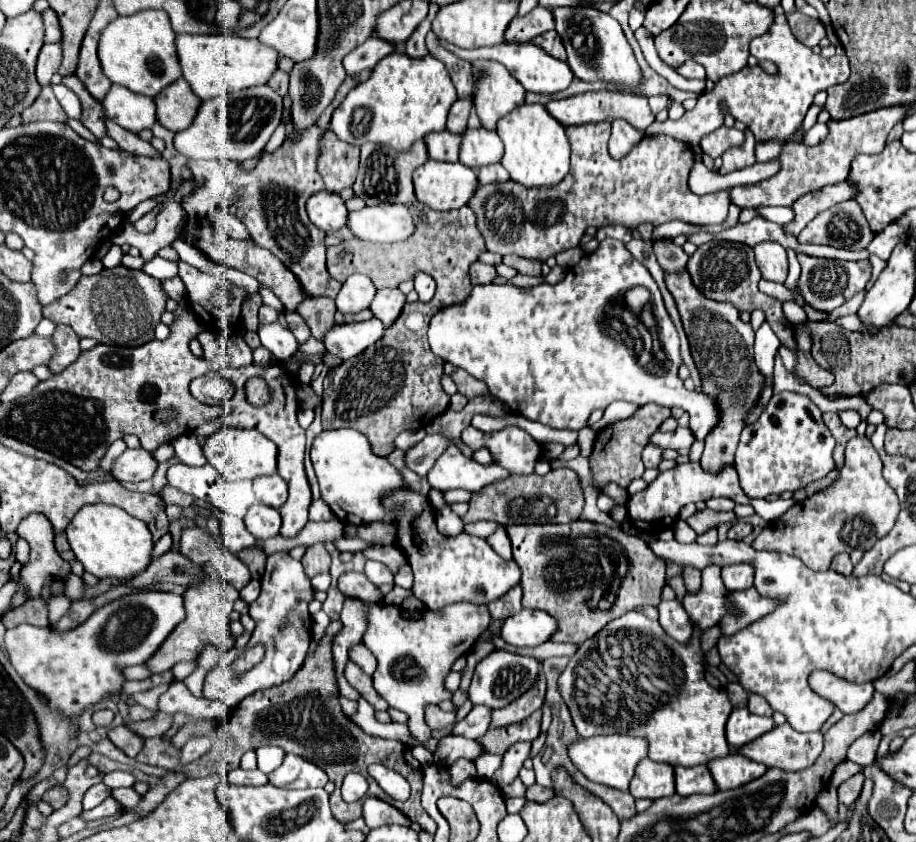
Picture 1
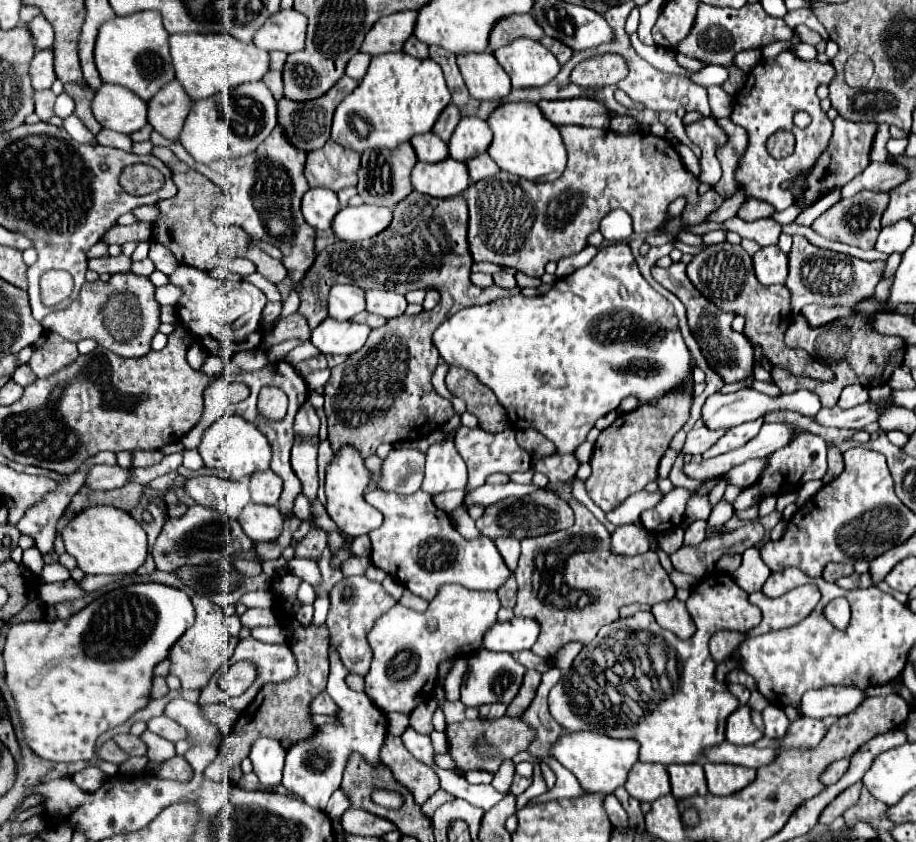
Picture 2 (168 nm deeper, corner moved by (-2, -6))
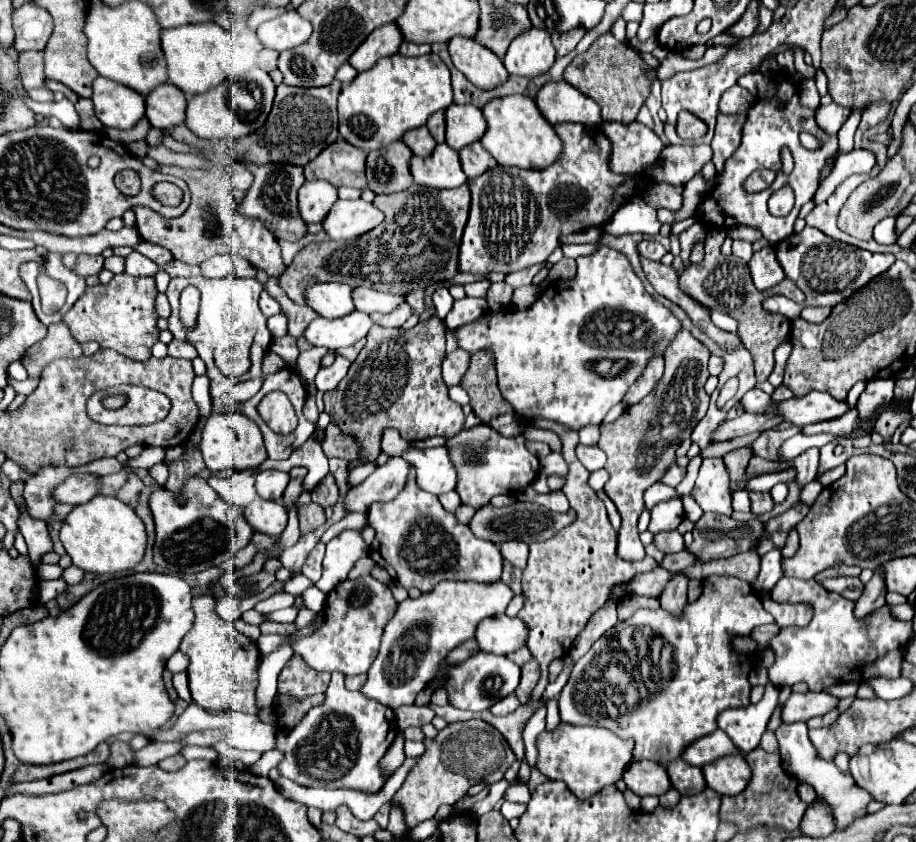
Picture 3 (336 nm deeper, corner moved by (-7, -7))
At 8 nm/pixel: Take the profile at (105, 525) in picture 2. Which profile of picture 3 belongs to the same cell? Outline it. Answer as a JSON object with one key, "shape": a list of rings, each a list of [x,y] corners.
{"shape":[[[96,494],[90,502],[74,506],[60,528],[60,542],[72,564],[84,572],[110,574],[134,568],[146,550],[146,530],[136,512],[116,496]]]}

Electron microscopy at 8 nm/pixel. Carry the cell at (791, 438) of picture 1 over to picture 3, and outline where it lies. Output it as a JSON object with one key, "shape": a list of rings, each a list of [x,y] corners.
{"shape":[[[736,492],[736,494],[732,494],[732,508],[738,510],[738,512],[750,512],[748,492]]]}

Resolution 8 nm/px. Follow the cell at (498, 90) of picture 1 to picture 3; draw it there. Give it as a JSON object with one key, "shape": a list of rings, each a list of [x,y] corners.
{"shape":[[[452,38],[452,42],[448,42],[448,52],[452,64],[482,90],[492,90],[508,78],[508,70],[504,70],[502,60],[472,38]]]}

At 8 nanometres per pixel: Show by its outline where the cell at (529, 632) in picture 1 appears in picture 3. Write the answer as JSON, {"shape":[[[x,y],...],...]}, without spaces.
{"shape":[[[506,614],[484,618],[476,628],[476,640],[480,650],[492,654],[512,654],[526,642],[526,628],[520,618]]]}

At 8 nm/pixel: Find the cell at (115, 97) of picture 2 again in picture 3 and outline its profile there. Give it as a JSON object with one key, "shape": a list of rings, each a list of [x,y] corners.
{"shape":[[[98,76],[92,84],[96,118],[108,128],[128,130],[144,118],[144,98],[136,90]]]}

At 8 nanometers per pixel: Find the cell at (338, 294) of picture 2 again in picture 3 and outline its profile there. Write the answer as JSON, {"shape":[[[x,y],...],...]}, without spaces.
{"shape":[[[322,282],[312,284],[304,292],[306,306],[316,310],[322,318],[342,318],[354,310],[352,306],[352,288],[340,282]]]}

